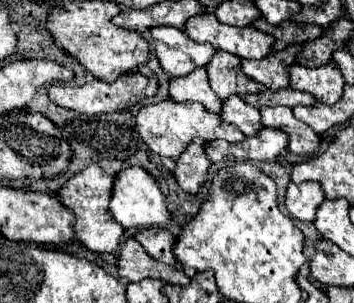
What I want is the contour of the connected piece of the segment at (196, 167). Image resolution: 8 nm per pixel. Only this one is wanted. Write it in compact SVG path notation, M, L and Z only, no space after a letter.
M193 140L193 144L189 144L189 148L185 150L185 156L177 160L173 174L185 192L199 194L203 184L207 182L209 168L211 160L205 154L205 140Z

